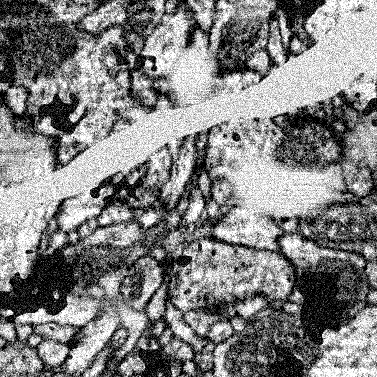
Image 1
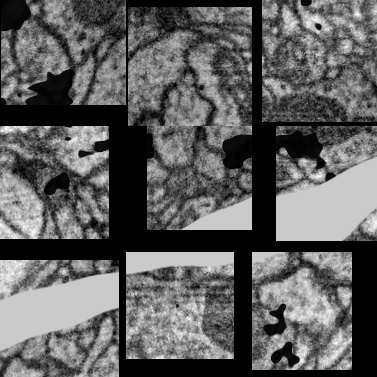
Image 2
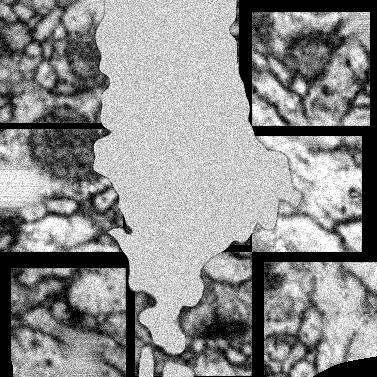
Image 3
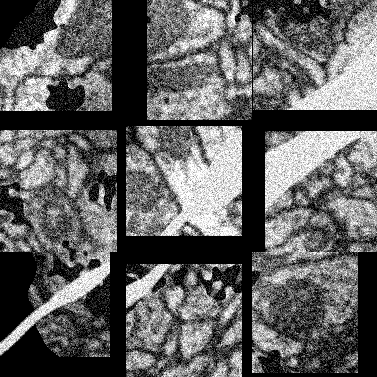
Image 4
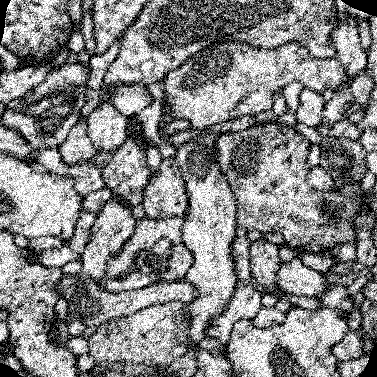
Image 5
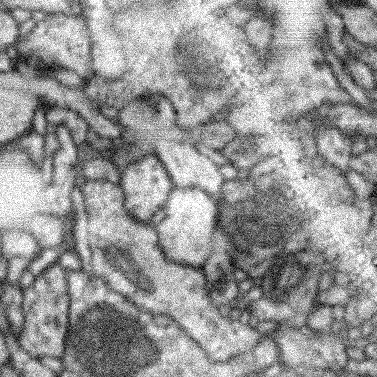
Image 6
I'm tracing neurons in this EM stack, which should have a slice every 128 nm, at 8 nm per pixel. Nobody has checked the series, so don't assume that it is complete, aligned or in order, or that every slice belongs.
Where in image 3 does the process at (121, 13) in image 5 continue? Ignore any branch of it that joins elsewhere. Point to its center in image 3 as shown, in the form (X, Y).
(328, 98)

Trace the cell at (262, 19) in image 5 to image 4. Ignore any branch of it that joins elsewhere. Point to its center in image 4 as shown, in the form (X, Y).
(81, 10)

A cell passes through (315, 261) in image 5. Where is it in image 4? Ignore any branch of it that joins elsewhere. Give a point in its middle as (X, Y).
(171, 347)

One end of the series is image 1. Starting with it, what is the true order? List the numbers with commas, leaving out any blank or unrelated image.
1, 3, 2, 6, 4, 5

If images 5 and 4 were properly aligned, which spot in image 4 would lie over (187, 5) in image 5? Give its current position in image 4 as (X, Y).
(97, 10)

